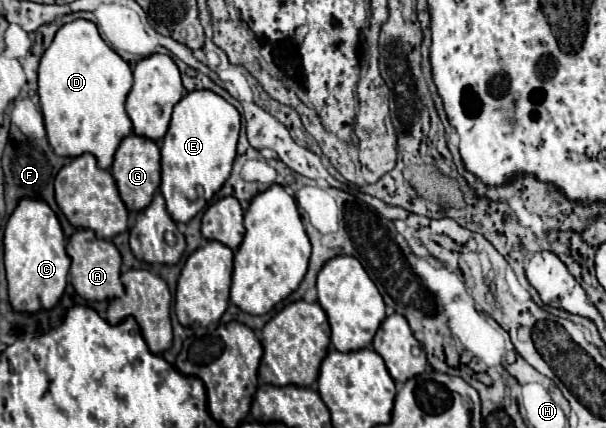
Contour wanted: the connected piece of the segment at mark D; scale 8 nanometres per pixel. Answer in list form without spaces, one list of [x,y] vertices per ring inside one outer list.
[[[73,20],[63,24],[39,62],[39,98],[51,148],[59,156],[67,158],[75,158],[89,152],[97,158],[101,168],[111,168],[115,148],[125,136],[133,132],[131,118],[125,112],[125,98],[131,90],[131,84],[133,84],[131,66],[113,48],[105,44],[93,22]]]

